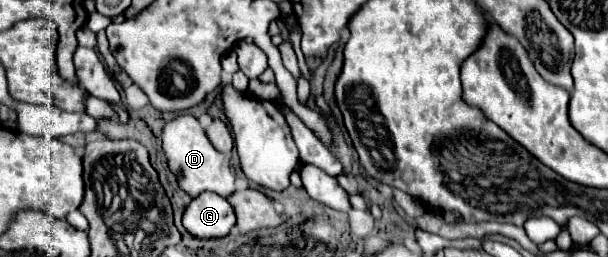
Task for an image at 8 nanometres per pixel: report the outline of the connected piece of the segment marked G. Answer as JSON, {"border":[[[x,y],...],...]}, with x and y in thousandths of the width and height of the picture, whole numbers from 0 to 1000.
{"border":[[[339,743],[316,774],[299,868],[322,922],[368,922],[388,875],[388,837],[372,767]]]}

